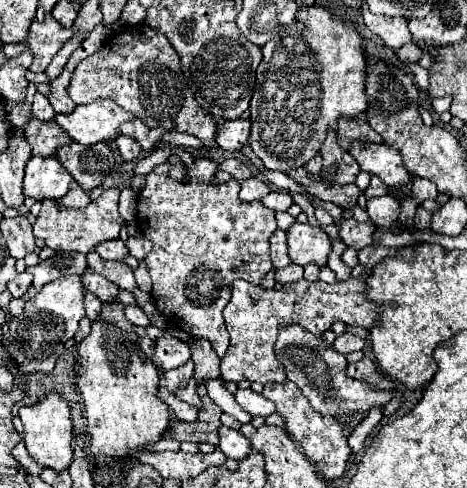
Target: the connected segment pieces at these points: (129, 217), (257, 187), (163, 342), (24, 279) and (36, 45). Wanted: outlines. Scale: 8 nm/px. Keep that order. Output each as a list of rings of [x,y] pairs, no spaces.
[[[126,188],[121,191],[119,199],[119,214],[126,223],[136,221],[137,194],[131,189]]]
[[[256,176],[240,182],[240,186],[242,186],[242,190],[240,190],[240,200],[242,202],[262,200],[270,192],[270,186],[266,182],[262,182],[260,178],[256,178]]]
[[[164,334],[162,338],[158,338],[154,350],[156,350],[156,352],[154,352],[156,362],[160,364],[162,370],[178,368],[178,366],[186,364],[188,358],[190,358],[190,348],[188,348],[188,344],[172,338],[170,334]]]
[[[22,272],[18,274],[12,282],[8,282],[8,292],[14,296],[14,298],[20,298],[28,292],[28,288],[32,286],[32,274],[28,272]]]
[[[52,14],[44,18],[44,22],[32,22],[28,32],[28,46],[34,54],[34,62],[30,66],[32,72],[44,72],[54,58],[54,54],[73,36],[74,28],[64,28],[58,24]]]

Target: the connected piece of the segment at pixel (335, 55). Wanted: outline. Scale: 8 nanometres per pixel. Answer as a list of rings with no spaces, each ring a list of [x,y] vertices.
[[[304,6],[296,12],[296,24],[280,28],[276,38],[262,46],[262,62],[256,70],[256,88],[250,102],[250,146],[268,170],[286,172],[292,166],[304,166],[312,160],[324,138],[326,130],[338,128],[338,118],[354,118],[366,110],[368,96],[364,90],[366,82],[366,54],[358,30],[346,16],[328,6]]]

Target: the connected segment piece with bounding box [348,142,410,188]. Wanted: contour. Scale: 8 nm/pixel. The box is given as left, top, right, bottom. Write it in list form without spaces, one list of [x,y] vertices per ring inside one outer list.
[[[356,142],[356,146],[350,146],[348,152],[358,160],[364,172],[380,176],[382,182],[388,184],[388,188],[394,188],[394,184],[410,182],[410,174],[404,168],[400,152],[392,150],[386,144],[364,146],[364,142]]]

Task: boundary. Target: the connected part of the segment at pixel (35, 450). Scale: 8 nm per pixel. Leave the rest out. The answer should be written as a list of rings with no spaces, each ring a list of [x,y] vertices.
[[[50,392],[42,400],[38,400],[32,406],[24,406],[18,412],[22,424],[24,424],[24,442],[30,452],[30,456],[42,466],[42,468],[52,468],[56,472],[62,472],[70,466],[72,462],[72,420],[70,420],[70,406],[58,392]]]

